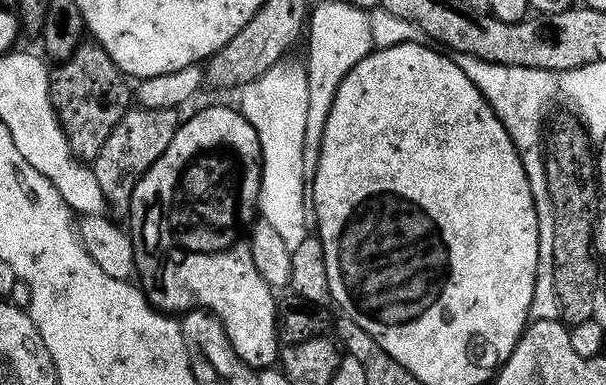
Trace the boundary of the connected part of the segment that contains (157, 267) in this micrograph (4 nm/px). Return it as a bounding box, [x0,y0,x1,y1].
[128,107,280,369]

